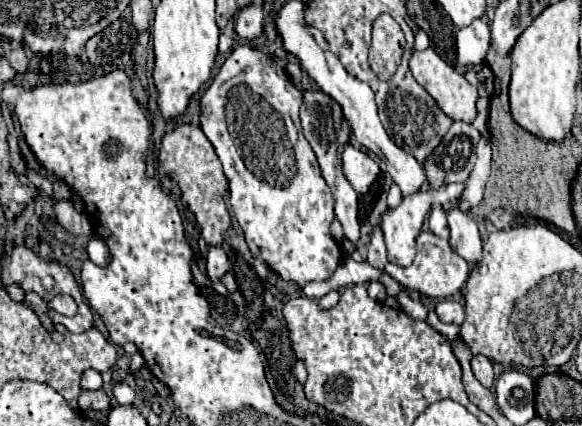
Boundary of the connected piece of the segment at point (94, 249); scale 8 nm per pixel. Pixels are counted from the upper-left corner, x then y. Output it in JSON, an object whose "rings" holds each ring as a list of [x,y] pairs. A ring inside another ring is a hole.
{"rings":[[[92,236],[92,238],[90,238],[86,250],[88,250],[90,260],[92,260],[94,264],[98,264],[98,266],[104,266],[104,264],[108,262],[108,258],[110,258],[110,254],[108,254],[108,246],[106,246],[104,240],[98,238],[98,236]]]}

